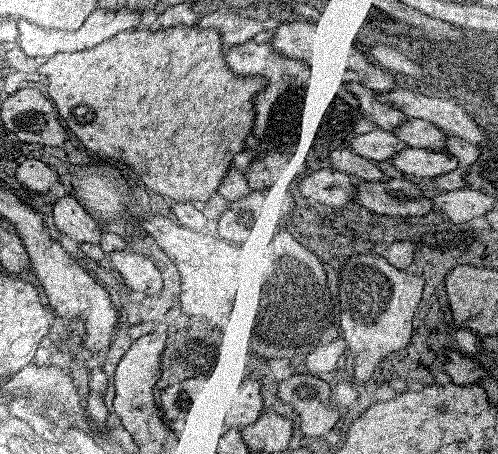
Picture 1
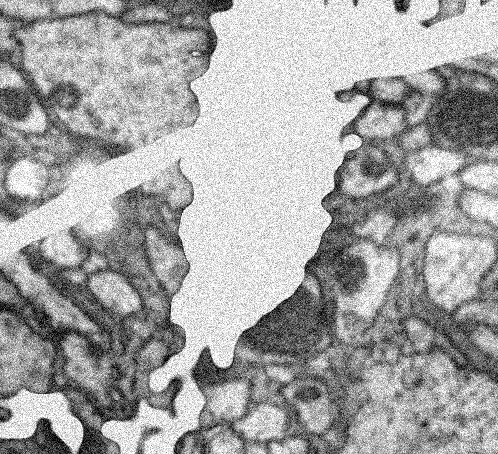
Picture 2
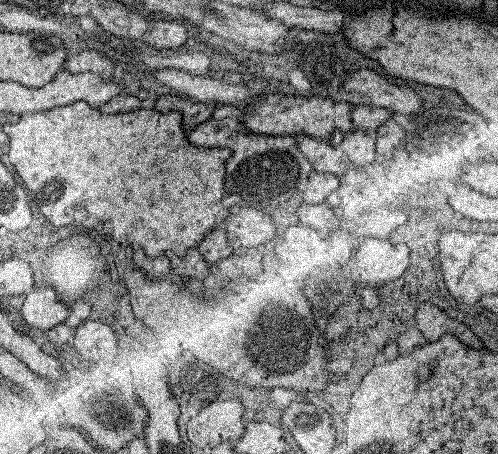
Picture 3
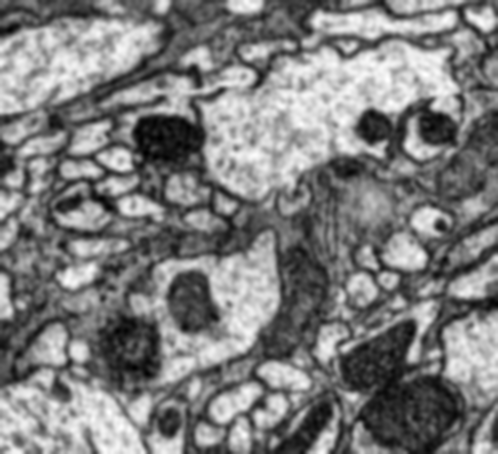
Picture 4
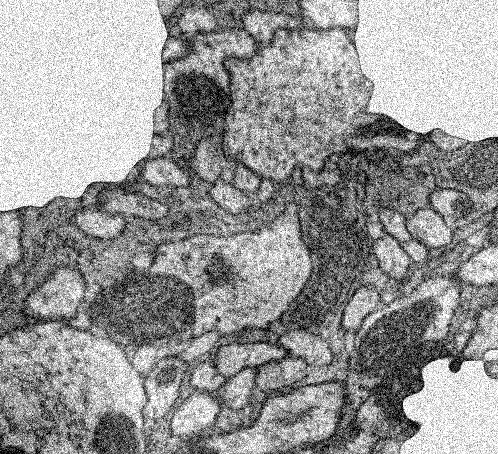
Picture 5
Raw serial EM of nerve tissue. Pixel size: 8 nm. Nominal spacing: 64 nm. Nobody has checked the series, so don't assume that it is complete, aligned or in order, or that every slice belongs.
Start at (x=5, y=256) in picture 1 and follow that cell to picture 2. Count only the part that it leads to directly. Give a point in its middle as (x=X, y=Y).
(x=6, y=293)

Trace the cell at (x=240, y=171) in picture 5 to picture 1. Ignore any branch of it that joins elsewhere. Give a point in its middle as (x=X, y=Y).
(x=235, y=188)

